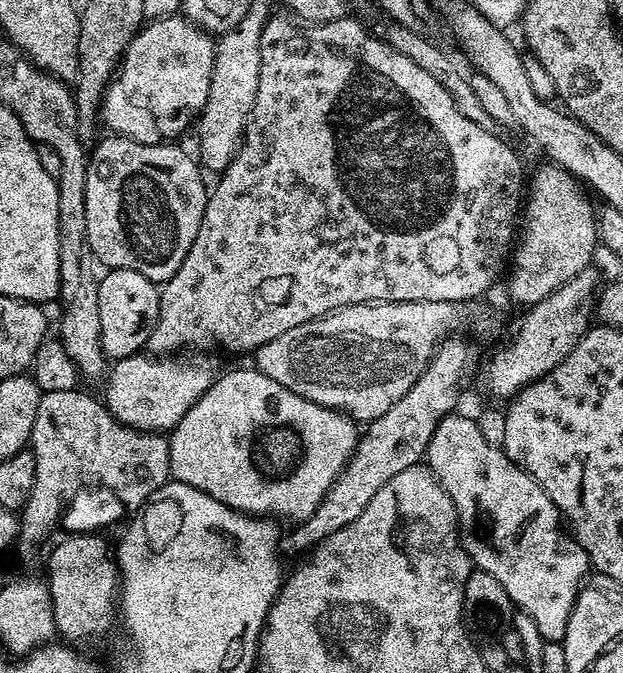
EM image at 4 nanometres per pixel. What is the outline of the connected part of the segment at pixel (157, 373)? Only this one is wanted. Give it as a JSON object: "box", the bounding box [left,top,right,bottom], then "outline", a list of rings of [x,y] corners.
{"box":[103,354,218,433],"outline":[[[137,354],[115,361],[106,373],[103,403],[107,404],[110,415],[126,426],[139,432],[167,433],[176,427],[182,414],[206,394],[218,375],[218,369],[207,360],[207,355],[200,354],[195,358],[197,360]]]}

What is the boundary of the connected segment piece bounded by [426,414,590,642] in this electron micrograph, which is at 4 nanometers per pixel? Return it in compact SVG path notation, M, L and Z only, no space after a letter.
M453 414L438 422L434 438L430 438L426 467L436 475L436 480L456 507L456 522L460 530L460 544L476 568L494 574L498 582L510 594L513 605L519 611L530 614L545 642L563 641L566 622L574 610L582 585L590 572L586 550L562 527L560 511L554 502L505 454L503 447L490 445L482 436L477 421L471 416Z

